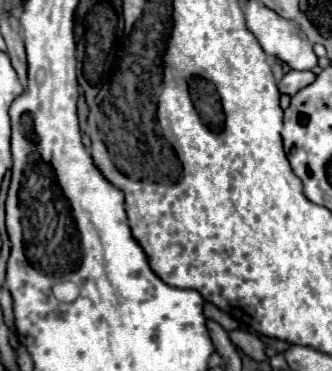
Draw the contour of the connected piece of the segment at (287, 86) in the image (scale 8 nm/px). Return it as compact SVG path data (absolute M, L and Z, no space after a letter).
M291 70L291 72L287 72L287 74L281 78L281 82L277 84L277 88L279 88L281 94L293 96L293 94L297 94L301 88L305 88L307 84L311 84L313 80L315 80L315 74L309 72L309 70L305 70L305 72Z

